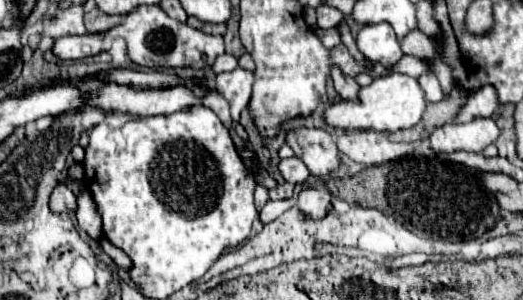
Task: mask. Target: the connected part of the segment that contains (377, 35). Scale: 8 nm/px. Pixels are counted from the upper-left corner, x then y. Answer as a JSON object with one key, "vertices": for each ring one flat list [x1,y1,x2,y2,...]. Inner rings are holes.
{"vertices":[[388,23,364,25,356,37,356,45,368,61,384,67,392,67,402,57,398,39]]}

